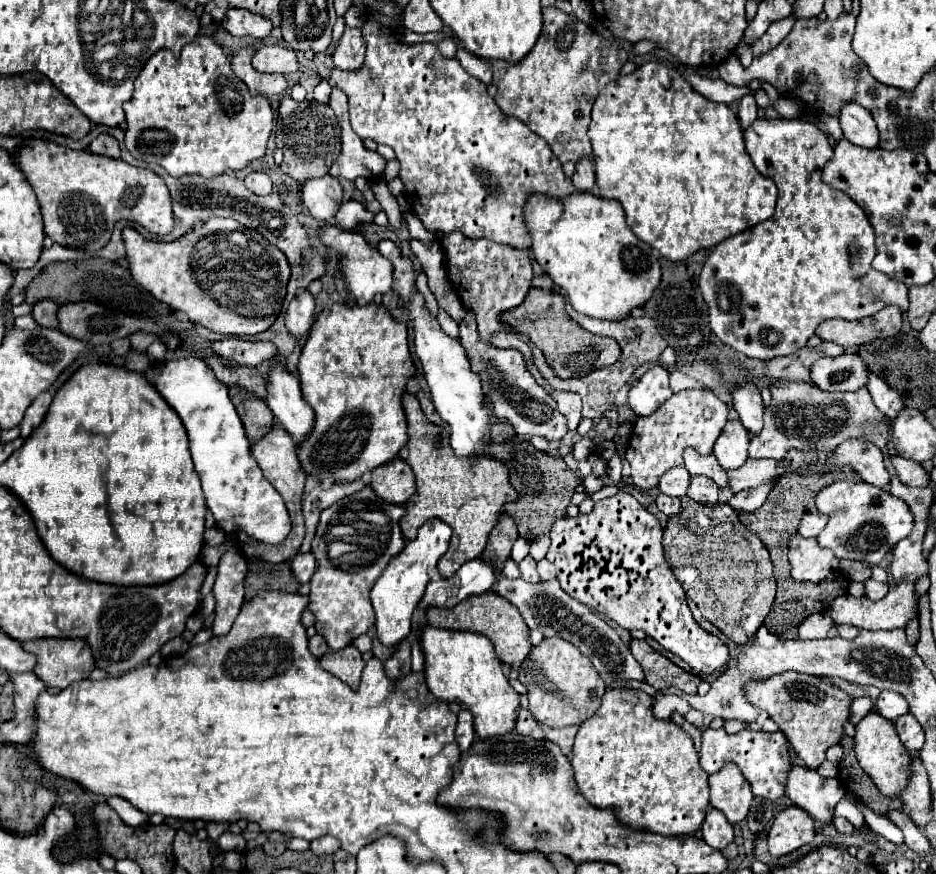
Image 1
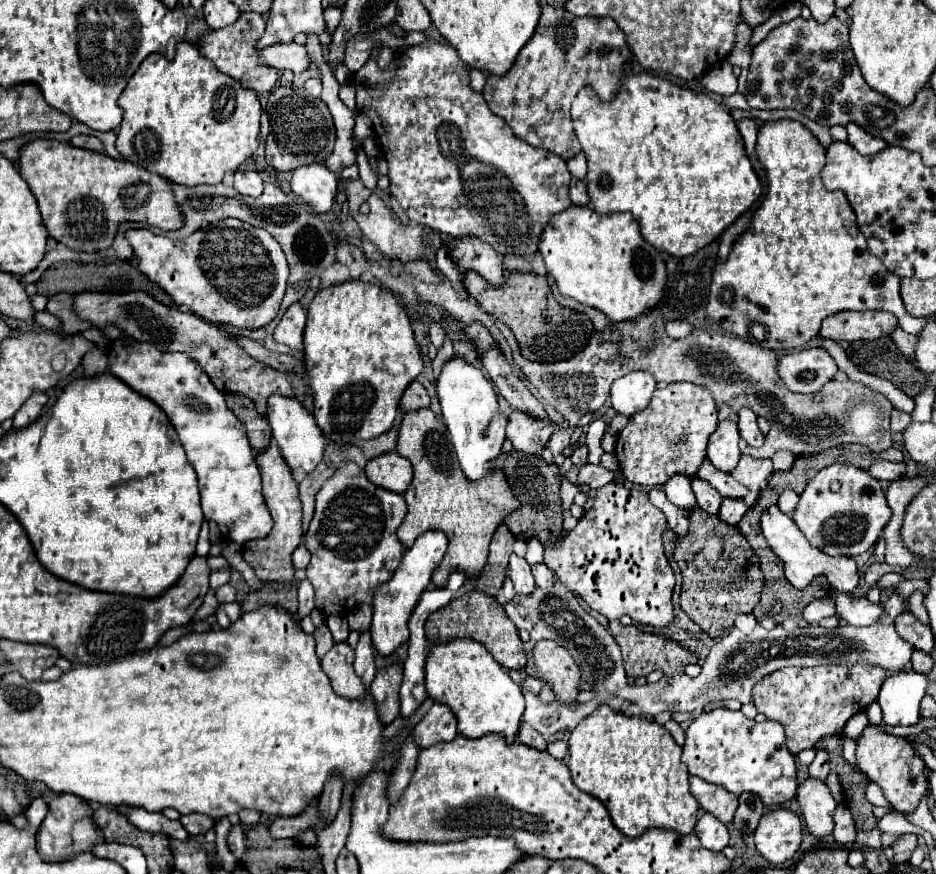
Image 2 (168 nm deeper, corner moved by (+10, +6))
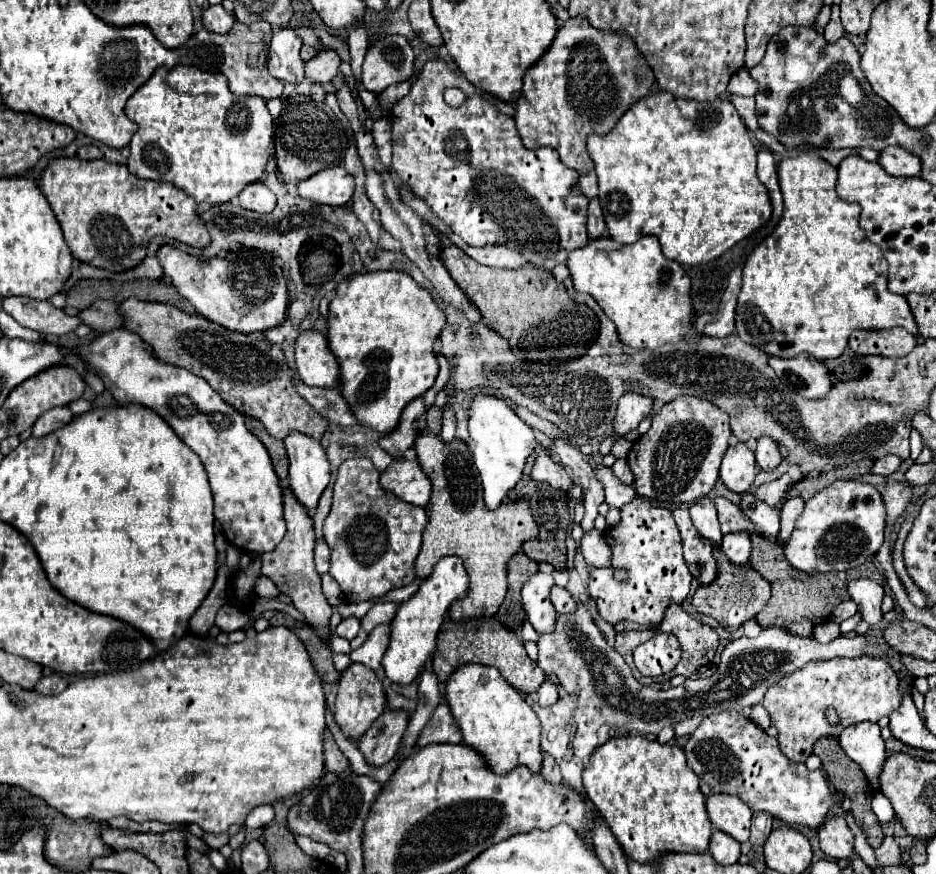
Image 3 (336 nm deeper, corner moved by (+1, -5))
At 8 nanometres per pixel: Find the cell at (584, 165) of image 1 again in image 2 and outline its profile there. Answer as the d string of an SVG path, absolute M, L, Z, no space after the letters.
M572 178L572 182L570 182L570 200L574 206L588 206L590 204L586 184L578 178Z

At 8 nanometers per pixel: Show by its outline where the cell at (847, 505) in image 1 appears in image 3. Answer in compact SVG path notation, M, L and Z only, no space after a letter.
M849 479L835 481L805 501L805 509L785 543L785 555L801 571L847 571L859 567L883 545L885 519L883 497L873 485Z

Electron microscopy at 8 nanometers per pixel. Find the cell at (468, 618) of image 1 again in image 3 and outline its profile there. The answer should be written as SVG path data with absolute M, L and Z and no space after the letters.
M495 617L443 623L443 627L437 635L437 651L431 661L435 675L443 683L459 665L465 665L465 663L483 663L483 665L497 667L501 671L501 675L507 679L507 683L523 693L535 693L539 689L539 685L545 681L543 671L539 669L539 665L533 659L529 659L523 643L517 639L517 635L509 627L499 623Z

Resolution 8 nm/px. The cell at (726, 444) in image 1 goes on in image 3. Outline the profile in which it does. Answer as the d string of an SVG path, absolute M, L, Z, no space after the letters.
M735 443L727 447L721 463L719 477L721 481L735 493L745 493L751 489L757 475L757 463L753 451L743 443Z

